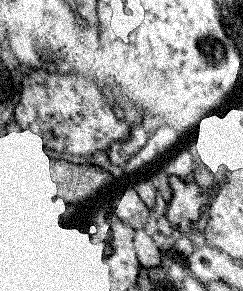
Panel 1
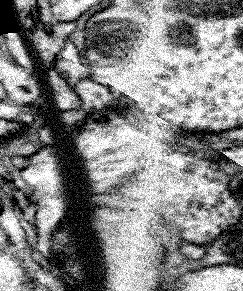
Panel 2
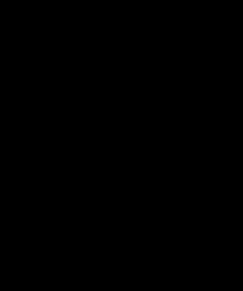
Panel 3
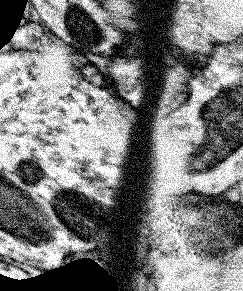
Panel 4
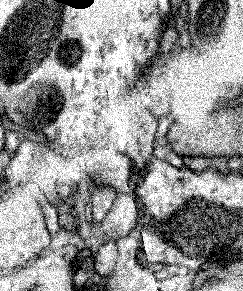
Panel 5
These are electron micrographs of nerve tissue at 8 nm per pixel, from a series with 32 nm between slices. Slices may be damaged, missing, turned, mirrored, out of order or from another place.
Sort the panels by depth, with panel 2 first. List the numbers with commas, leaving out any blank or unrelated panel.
2, 1, 5, 4

